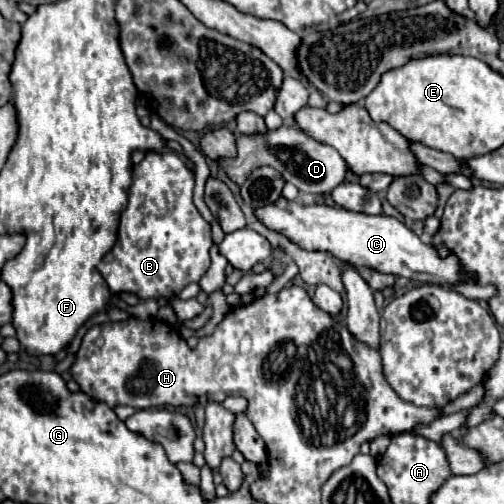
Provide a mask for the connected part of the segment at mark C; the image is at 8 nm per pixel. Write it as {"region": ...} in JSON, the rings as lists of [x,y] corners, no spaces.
{"region":[[[279,197],[275,203],[269,203],[265,207],[253,209],[255,217],[271,231],[277,231],[285,235],[291,243],[303,247],[305,251],[327,251],[329,255],[351,263],[353,267],[371,267],[379,273],[391,273],[395,277],[407,277],[413,281],[421,283],[435,283],[435,285],[451,285],[451,283],[463,283],[463,281],[473,281],[471,275],[461,271],[459,259],[451,253],[447,259],[441,259],[435,251],[435,247],[425,245],[407,225],[401,221],[387,217],[387,215],[365,215],[365,213],[355,213],[347,211],[341,207],[329,207],[329,205],[299,205],[295,201],[287,201],[285,197]]]}

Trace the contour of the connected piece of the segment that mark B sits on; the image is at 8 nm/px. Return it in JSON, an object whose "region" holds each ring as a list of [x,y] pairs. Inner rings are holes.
{"region":[[[149,151],[145,159],[133,167],[133,185],[129,189],[129,203],[127,209],[121,213],[119,237],[115,247],[99,261],[97,269],[107,281],[113,293],[135,293],[139,299],[159,299],[159,297],[173,297],[179,295],[181,289],[193,281],[199,281],[211,265],[209,249],[211,241],[211,225],[201,217],[197,207],[193,205],[193,187],[195,175],[185,165],[185,161],[167,151]]]}

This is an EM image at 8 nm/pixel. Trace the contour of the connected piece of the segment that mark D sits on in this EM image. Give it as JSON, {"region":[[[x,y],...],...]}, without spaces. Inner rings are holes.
{"region":[[[283,123],[279,129],[273,129],[267,133],[255,133],[255,135],[239,135],[237,133],[235,145],[237,145],[237,155],[217,159],[217,163],[227,173],[227,177],[231,181],[235,181],[237,185],[243,185],[253,169],[257,169],[261,165],[269,165],[269,167],[277,169],[285,177],[285,181],[293,183],[299,191],[329,193],[339,183],[343,183],[345,173],[347,173],[345,161],[333,147],[307,137],[293,123]]]}

